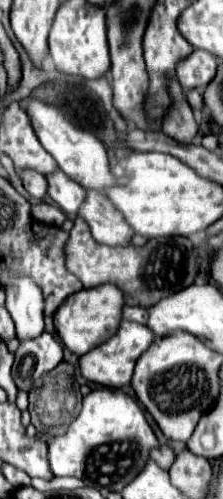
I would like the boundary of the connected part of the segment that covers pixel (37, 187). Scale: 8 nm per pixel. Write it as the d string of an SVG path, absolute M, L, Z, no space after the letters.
M24 170L20 174L22 182L24 182L24 188L30 196L38 198L38 200L44 200L46 198L46 178L38 172L32 172L32 170Z

